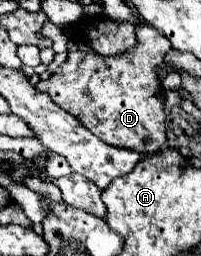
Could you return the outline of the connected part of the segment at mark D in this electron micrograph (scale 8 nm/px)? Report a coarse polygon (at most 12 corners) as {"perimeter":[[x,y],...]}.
{"perimeter":[[136,27],[130,55],[74,51],[36,87],[104,143],[166,143],[154,69],[170,51]]}

